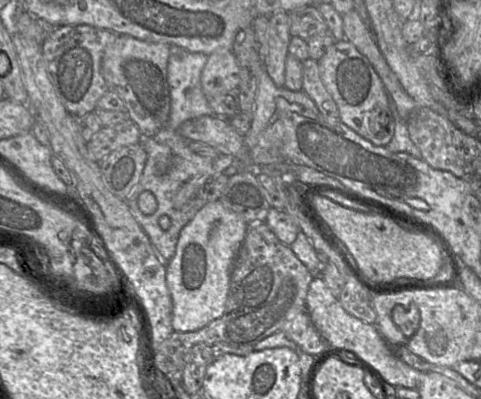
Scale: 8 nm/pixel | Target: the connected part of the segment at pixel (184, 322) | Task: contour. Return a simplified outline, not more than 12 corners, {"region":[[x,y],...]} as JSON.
{"region":[[220,201],[167,262],[175,332],[226,309],[248,223]]}

